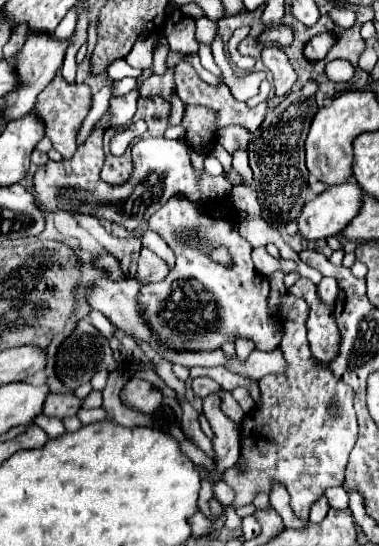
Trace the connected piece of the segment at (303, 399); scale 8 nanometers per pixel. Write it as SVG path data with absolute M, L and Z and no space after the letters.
M284 295L284 337L280 349L286 359L286 371L260 379L262 403L244 417L240 431L240 461L224 473L224 481L236 491L236 507L252 503L254 495L260 491L270 493L270 481L278 479L286 485L290 507L302 521L308 519L310 505L324 495L328 487L342 485L348 455L358 437L358 423L352 407L354 391L336 381L328 369L314 363L306 339L308 313L310 307L304 299Z

